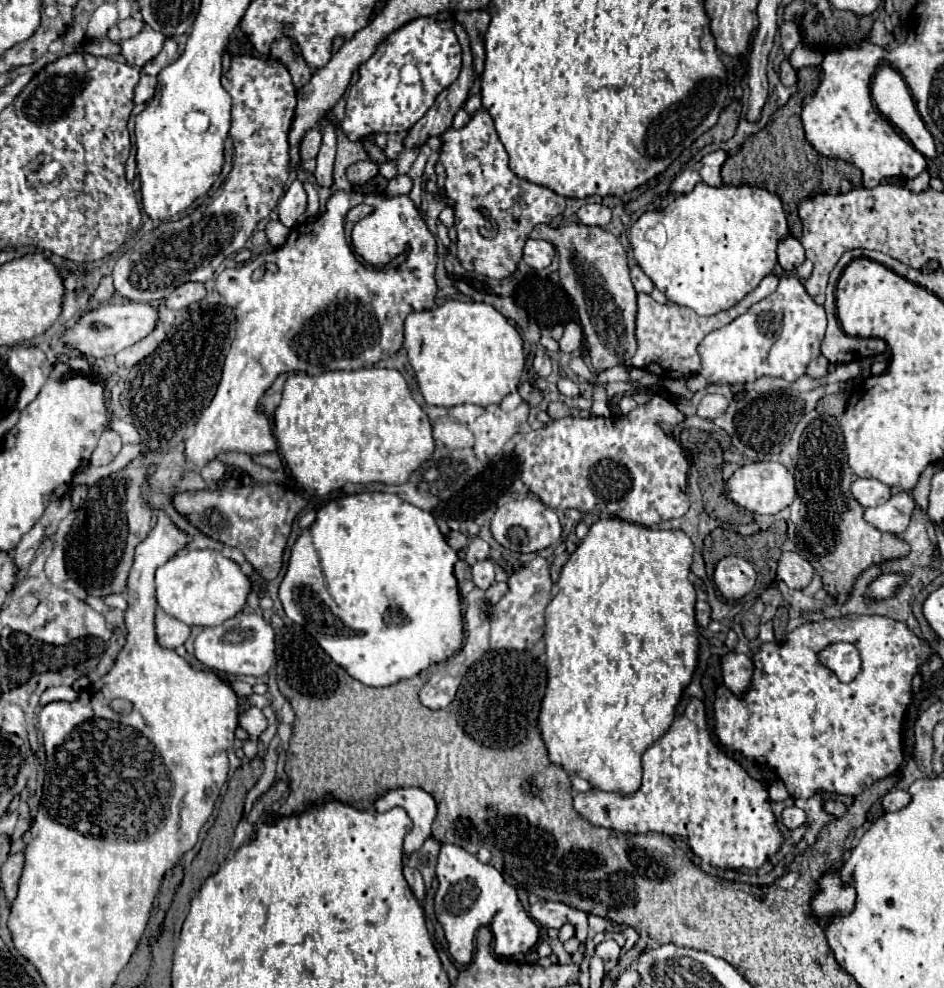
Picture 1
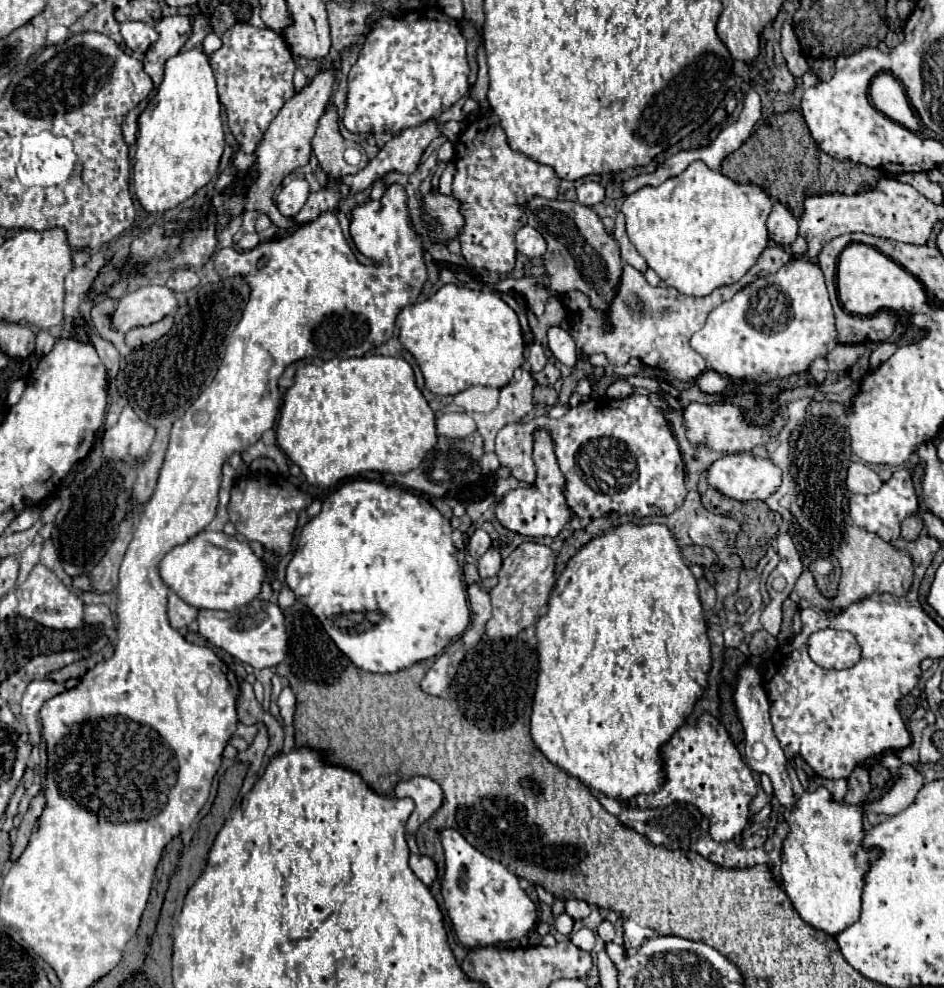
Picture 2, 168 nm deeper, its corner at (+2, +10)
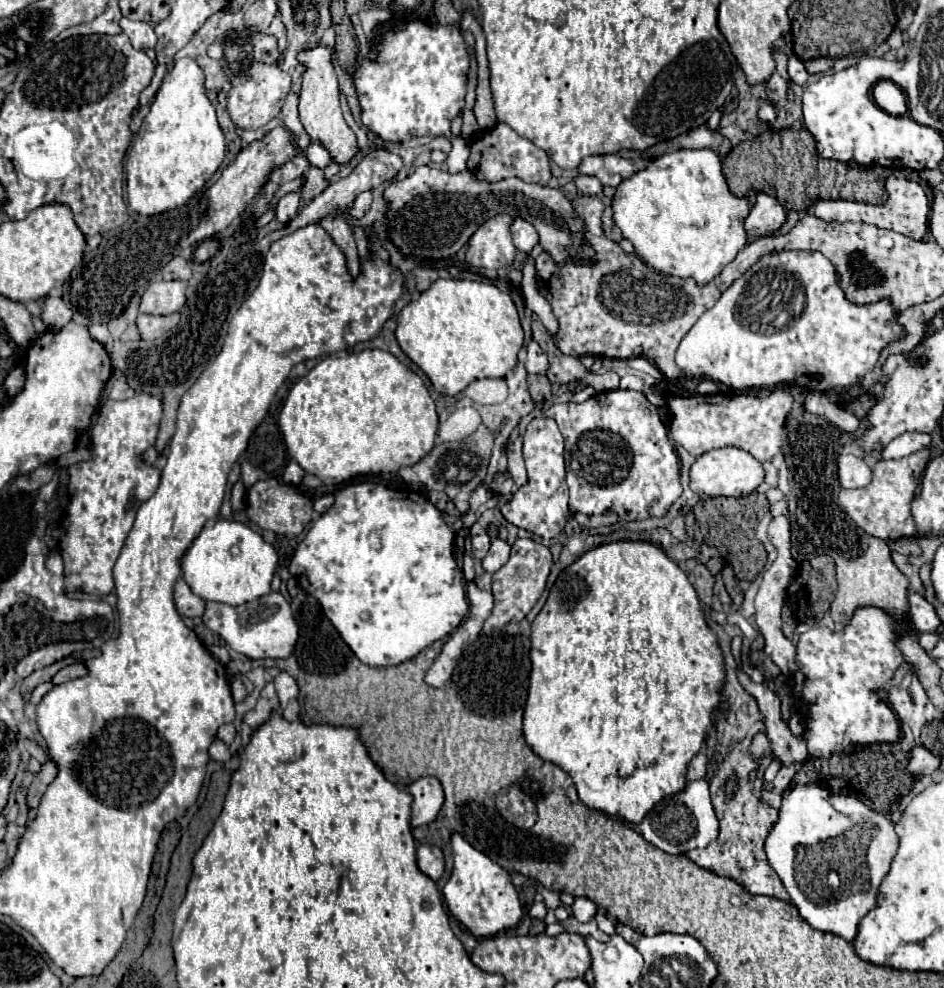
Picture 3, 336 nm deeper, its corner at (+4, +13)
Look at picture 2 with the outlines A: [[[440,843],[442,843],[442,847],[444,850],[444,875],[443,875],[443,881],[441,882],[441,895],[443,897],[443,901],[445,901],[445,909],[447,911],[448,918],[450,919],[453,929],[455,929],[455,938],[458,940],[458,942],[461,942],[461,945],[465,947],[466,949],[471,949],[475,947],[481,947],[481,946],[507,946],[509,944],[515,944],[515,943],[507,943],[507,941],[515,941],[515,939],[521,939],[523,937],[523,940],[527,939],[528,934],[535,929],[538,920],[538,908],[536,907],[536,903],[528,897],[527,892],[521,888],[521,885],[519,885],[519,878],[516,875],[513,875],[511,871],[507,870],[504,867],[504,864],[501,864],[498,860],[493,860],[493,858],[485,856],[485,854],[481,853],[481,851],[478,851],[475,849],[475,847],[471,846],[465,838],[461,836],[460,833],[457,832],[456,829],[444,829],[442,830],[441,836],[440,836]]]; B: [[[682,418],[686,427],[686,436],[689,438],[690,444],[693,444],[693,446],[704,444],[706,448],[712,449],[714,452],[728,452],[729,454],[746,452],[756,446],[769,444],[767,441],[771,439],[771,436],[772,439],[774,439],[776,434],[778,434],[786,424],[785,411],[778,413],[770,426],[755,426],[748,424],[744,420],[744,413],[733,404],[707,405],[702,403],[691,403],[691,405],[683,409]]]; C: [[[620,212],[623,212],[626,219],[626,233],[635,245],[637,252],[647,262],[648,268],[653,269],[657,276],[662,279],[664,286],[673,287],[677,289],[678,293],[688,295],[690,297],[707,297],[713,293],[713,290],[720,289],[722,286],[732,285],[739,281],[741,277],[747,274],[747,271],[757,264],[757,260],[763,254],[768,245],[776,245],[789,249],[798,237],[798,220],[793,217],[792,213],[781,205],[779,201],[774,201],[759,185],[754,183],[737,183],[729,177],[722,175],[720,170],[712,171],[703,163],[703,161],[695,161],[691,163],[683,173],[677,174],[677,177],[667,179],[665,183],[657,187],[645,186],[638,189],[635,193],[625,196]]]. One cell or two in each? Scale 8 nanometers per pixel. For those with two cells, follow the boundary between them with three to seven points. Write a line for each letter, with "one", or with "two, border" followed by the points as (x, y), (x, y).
A: one
B: one
C: two, border (774, 201), (765, 222), (771, 244)

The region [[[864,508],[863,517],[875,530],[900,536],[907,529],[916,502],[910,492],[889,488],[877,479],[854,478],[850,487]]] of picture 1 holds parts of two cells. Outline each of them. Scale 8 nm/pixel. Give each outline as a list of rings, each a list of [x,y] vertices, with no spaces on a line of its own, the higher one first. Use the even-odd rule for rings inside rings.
[[[854,478],[850,487],[855,500],[863,508],[873,508],[891,498],[894,490],[877,479]]]
[[[898,490],[890,499],[873,508],[864,508],[863,517],[875,530],[900,536],[907,529],[916,502],[910,492]]]

